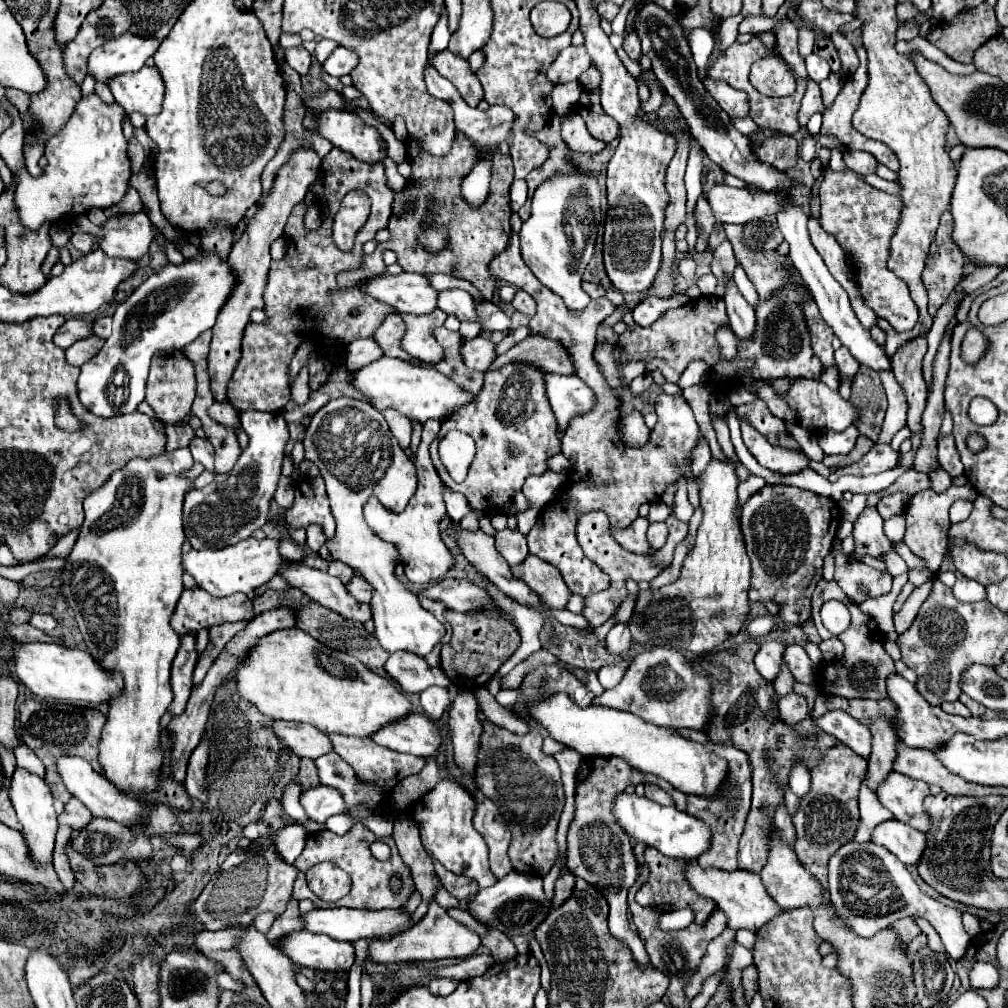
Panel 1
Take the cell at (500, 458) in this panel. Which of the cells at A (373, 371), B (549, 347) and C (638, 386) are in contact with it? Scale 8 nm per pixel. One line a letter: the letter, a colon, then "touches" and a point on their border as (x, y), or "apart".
A: touches (464, 404)
B: touches (520, 362)
C: apart

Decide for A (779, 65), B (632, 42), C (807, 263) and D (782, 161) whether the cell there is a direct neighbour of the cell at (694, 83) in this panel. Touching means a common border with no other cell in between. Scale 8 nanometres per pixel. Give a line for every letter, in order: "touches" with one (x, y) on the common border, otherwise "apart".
A: apart
B: touches (640, 41)
C: touches (781, 188)
D: touches (763, 161)

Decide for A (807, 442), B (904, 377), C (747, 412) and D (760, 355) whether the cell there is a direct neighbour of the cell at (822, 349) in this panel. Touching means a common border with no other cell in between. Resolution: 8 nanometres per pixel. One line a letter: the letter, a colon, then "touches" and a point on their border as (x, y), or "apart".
A: apart
B: apart
C: apart
D: touches (809, 336)

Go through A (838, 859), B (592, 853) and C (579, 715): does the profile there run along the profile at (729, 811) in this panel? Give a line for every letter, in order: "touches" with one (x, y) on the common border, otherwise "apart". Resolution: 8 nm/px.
A: apart
B: touches (686, 802)
C: touches (722, 780)

